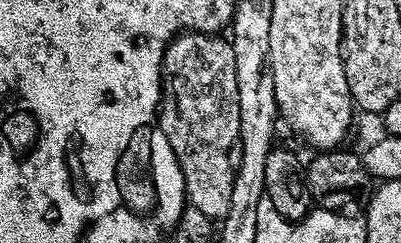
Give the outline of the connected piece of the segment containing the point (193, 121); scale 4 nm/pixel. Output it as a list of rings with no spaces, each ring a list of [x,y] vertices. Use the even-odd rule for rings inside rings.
[[[184,31],[176,36],[165,49],[165,60],[161,64],[161,78],[163,87],[161,90],[161,107],[159,109],[159,123],[163,130],[167,142],[171,142],[171,150],[183,170],[183,182],[185,183],[185,198],[188,207],[195,210],[203,210],[203,214],[208,216],[210,221],[220,221],[227,214],[227,206],[231,206],[231,188],[233,186],[234,170],[231,168],[228,151],[233,143],[238,141],[239,134],[239,82],[235,82],[235,50],[228,39],[224,40],[224,35],[210,34],[207,32]]]

